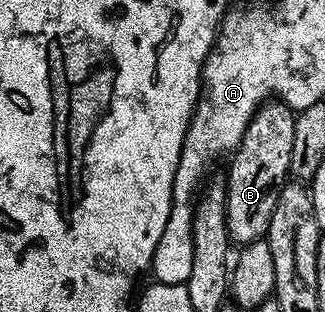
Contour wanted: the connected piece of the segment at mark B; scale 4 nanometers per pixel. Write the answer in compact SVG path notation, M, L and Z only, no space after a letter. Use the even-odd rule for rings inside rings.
M277 99L262 102L248 123L244 135L230 161L230 174L224 178L226 187L226 218L231 242L241 247L263 240L272 223L272 210L283 185L290 177L292 135L295 110Z

